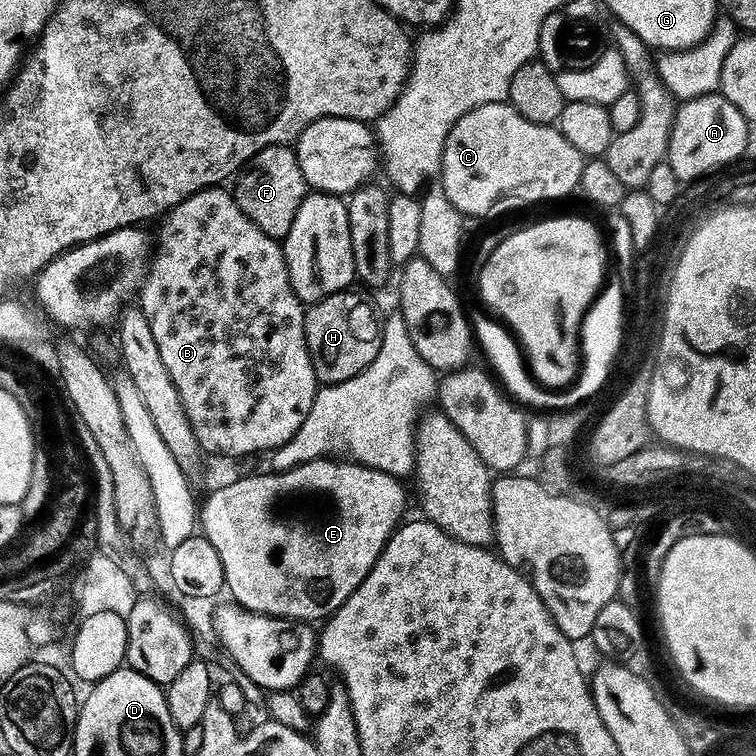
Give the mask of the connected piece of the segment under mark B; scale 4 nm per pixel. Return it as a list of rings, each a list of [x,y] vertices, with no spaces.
[[[227,187],[203,188],[198,194],[186,198],[178,206],[169,208],[166,215],[159,221],[160,241],[155,241],[154,251],[150,256],[148,276],[144,287],[138,293],[138,304],[146,311],[150,326],[153,328],[155,345],[161,355],[162,363],[169,372],[170,381],[178,390],[186,418],[197,436],[203,451],[221,452],[224,456],[252,456],[255,452],[278,450],[288,440],[294,439],[296,432],[306,422],[306,414],[310,414],[310,406],[316,397],[318,381],[312,365],[311,354],[306,344],[306,334],[303,333],[305,305],[294,294],[294,286],[290,282],[290,274],[286,266],[284,249],[277,241],[272,240],[236,204],[235,195],[227,192]]]

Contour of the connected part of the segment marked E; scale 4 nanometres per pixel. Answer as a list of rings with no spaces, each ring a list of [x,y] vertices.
[[[321,458],[311,460],[305,464],[292,464],[285,472],[264,472],[261,476],[244,476],[241,480],[232,480],[229,484],[224,484],[221,488],[216,488],[208,497],[204,504],[198,508],[198,528],[203,535],[208,537],[208,541],[218,550],[218,558],[222,558],[222,570],[224,571],[224,583],[226,592],[229,592],[231,599],[239,604],[241,608],[248,608],[252,612],[261,612],[263,616],[278,616],[282,620],[289,622],[317,622],[323,621],[339,610],[354,594],[354,590],[370,574],[374,562],[382,554],[382,550],[388,545],[388,540],[396,531],[398,525],[405,519],[404,507],[408,504],[408,496],[404,493],[401,477],[391,476],[388,472],[383,472],[377,468],[367,468],[365,464],[355,462],[344,462],[339,464],[336,458]]]

